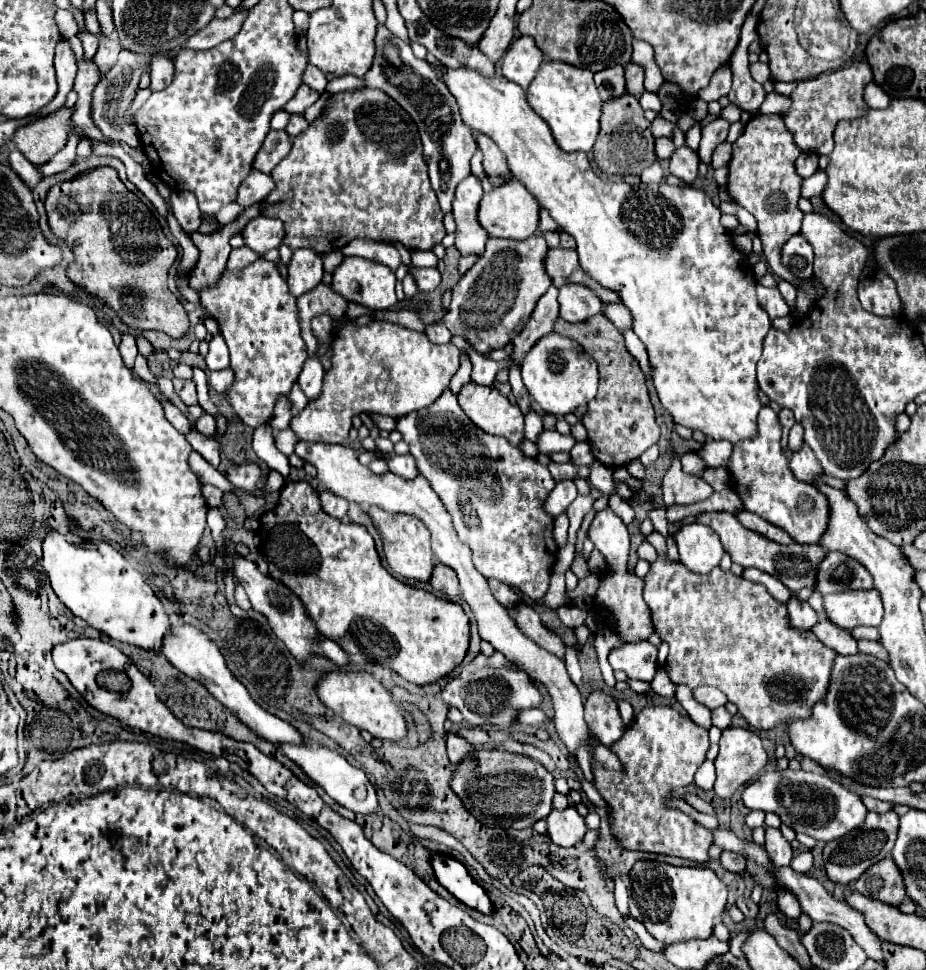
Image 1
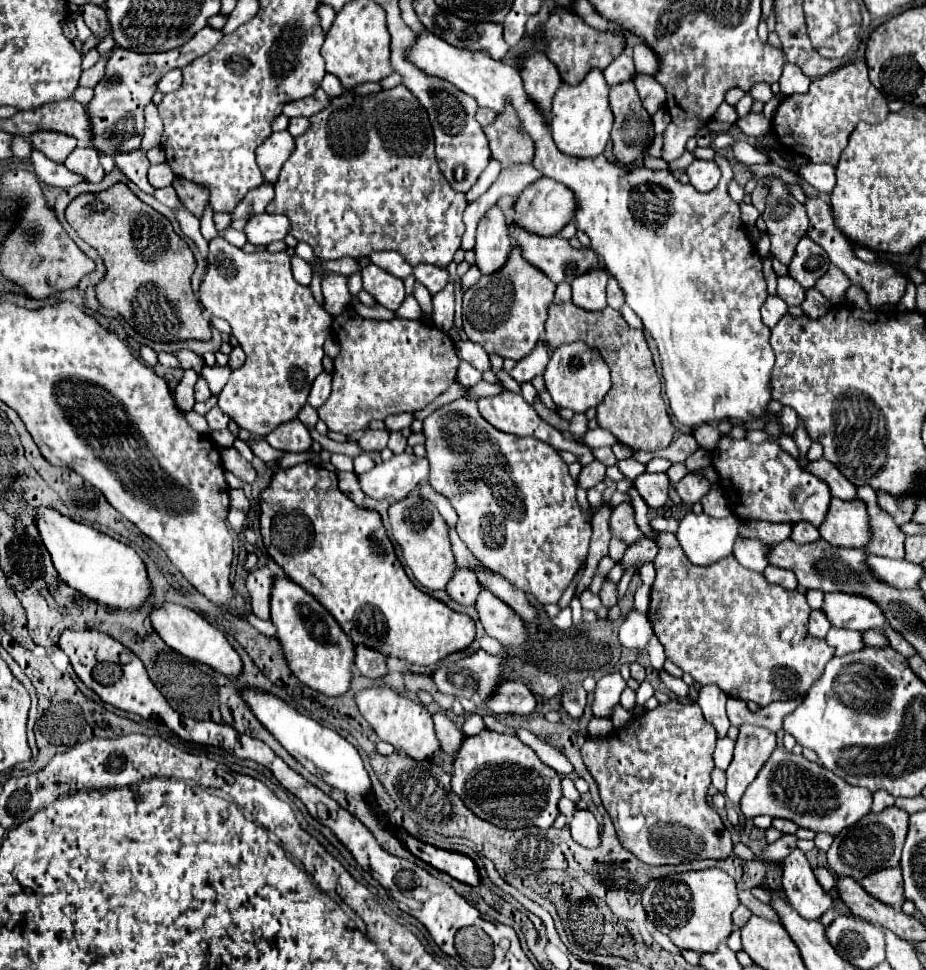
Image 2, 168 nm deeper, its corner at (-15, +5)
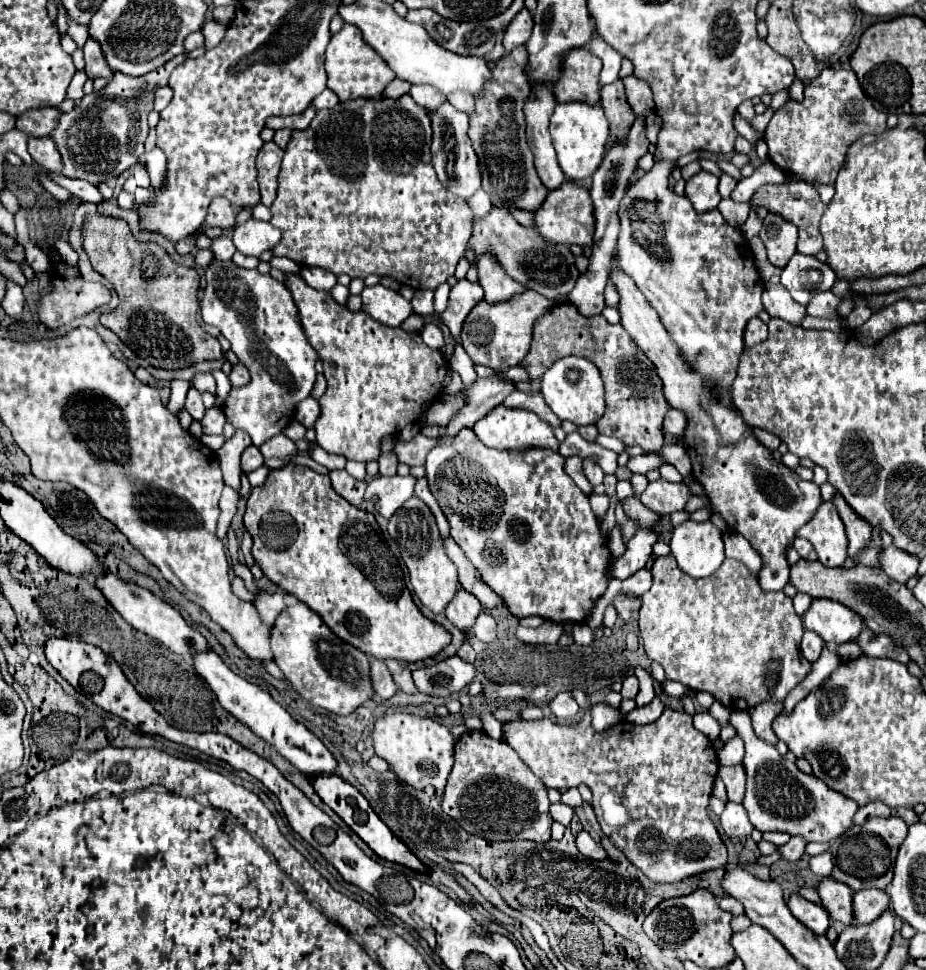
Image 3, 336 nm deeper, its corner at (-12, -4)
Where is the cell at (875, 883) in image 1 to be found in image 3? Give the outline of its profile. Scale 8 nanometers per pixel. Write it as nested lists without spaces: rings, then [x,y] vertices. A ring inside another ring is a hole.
[[[864,890],[864,892],[854,892],[852,896],[854,902],[854,916],[856,924],[870,924],[876,918],[880,918],[882,912],[888,910],[890,896],[884,890]]]

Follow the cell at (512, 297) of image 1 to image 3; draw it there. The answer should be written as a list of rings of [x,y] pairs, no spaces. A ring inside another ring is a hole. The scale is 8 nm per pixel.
[[[524,290],[520,296],[516,294],[510,300],[496,302],[496,304],[488,304],[486,300],[480,300],[480,304],[476,304],[464,320],[464,328],[460,334],[462,346],[474,364],[490,366],[496,372],[506,372],[508,368],[512,368],[524,360],[524,356],[530,350],[532,328],[534,328],[536,320],[544,312],[548,312],[548,308],[552,308],[552,306],[554,306],[552,300],[540,296],[532,290]]]

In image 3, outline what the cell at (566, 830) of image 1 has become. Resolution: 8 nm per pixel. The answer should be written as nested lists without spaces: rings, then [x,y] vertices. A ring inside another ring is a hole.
[[[582,830],[582,832],[576,836],[576,846],[578,846],[578,850],[580,850],[584,856],[588,856],[588,858],[592,858],[592,860],[604,860],[604,858],[606,858],[606,850],[604,850],[600,844],[596,844],[594,838],[592,838],[586,830]]]

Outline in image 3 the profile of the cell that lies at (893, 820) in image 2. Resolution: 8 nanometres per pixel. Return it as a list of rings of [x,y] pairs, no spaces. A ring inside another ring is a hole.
[[[898,816],[876,818],[876,820],[868,820],[868,824],[864,826],[852,826],[848,832],[844,832],[844,836],[830,842],[830,852],[834,860],[834,868],[830,876],[850,886],[854,892],[866,888],[886,888],[892,882],[892,870],[894,870],[898,846],[906,838],[906,832],[908,826]]]

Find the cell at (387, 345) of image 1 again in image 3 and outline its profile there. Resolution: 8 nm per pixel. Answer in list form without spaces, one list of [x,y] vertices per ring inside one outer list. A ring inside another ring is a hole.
[[[286,274],[284,284],[300,308],[300,322],[308,332],[308,340],[312,340],[312,346],[316,346],[318,356],[324,360],[324,376],[328,380],[328,388],[320,398],[322,412],[314,424],[318,446],[322,446],[326,452],[342,454],[348,460],[376,460],[380,456],[380,440],[384,436],[400,434],[406,424],[418,422],[420,416],[440,396],[444,378],[450,370],[448,358],[442,354],[442,350],[426,346],[418,332],[388,328],[372,320],[372,316],[368,316],[364,310],[350,312],[346,306],[336,304],[328,292],[310,288],[300,274]]]

